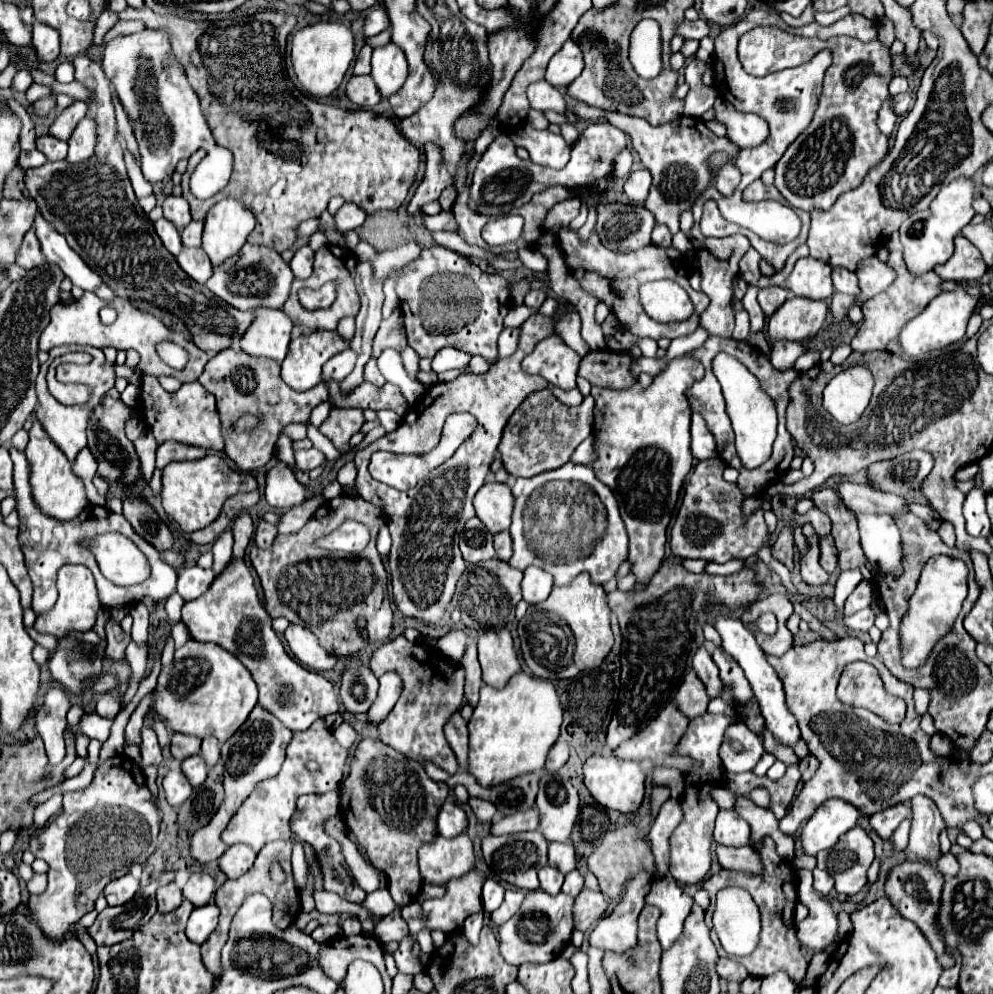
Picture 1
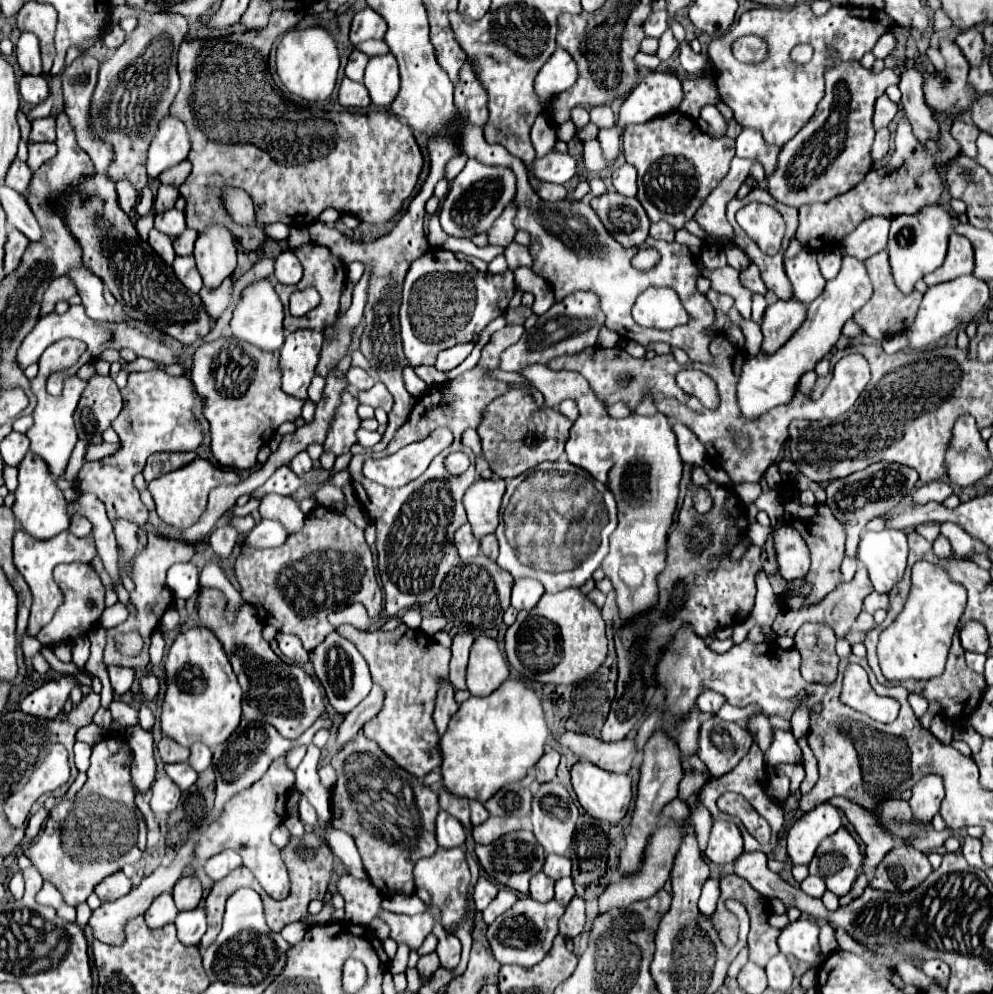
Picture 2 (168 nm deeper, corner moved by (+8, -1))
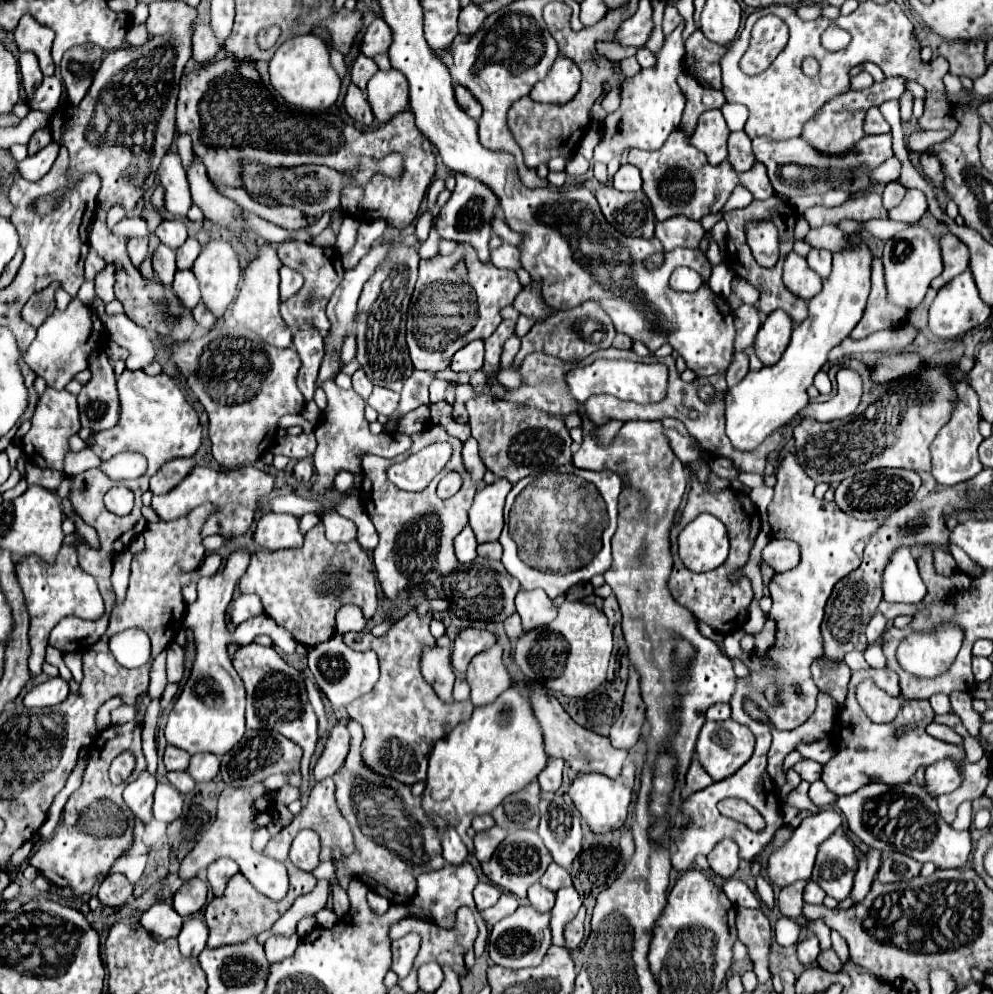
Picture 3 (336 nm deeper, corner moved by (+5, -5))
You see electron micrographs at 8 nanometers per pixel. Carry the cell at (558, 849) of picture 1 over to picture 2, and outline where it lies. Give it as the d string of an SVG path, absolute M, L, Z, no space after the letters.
M548 854L546 862L544 862L544 874L548 874L548 878L552 880L560 880L564 876L570 876L570 860L566 856L558 856L558 854Z

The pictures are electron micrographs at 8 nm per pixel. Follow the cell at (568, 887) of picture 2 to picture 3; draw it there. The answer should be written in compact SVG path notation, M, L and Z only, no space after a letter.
M573 886L569 888L561 888L557 892L557 902L551 910L551 928L553 928L553 944L557 946L565 946L565 938L563 938L563 926L567 924L567 920L575 918L577 910L581 908L581 898L577 894L577 890Z

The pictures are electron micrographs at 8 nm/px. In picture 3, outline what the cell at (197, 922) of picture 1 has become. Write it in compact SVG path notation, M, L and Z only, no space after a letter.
M201 914L183 918L183 928L179 932L179 950L183 956L199 956L207 946L207 924Z

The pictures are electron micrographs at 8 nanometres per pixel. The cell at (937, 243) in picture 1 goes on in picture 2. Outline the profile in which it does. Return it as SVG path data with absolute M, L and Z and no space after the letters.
M932 204L932 206L922 208L914 218L910 218L908 214L900 214L892 220L886 250L890 254L892 278L904 294L910 294L914 290L914 284L922 276L926 276L926 274L930 274L942 266L942 262L946 258L950 232L952 232L950 214L940 204Z

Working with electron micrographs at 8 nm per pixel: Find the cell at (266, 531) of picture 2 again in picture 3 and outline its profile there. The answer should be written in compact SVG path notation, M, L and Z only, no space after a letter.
M247 548L235 550L223 572L217 572L209 578L201 578L197 584L197 600L187 606L183 624L193 630L195 640L195 660L191 666L191 676L183 686L181 696L169 712L165 738L171 746L183 748L189 754L211 752L215 756L227 754L245 732L245 688L227 652L227 644L233 640L227 630L225 612L233 596L233 588L239 578L245 574L251 562L251 552Z

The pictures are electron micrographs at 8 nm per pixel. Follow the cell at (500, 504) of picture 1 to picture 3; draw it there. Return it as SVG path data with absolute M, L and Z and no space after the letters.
M497 478L493 484L483 486L473 500L469 510L469 526L475 532L477 542L493 542L499 538L503 528L503 506L511 484Z

